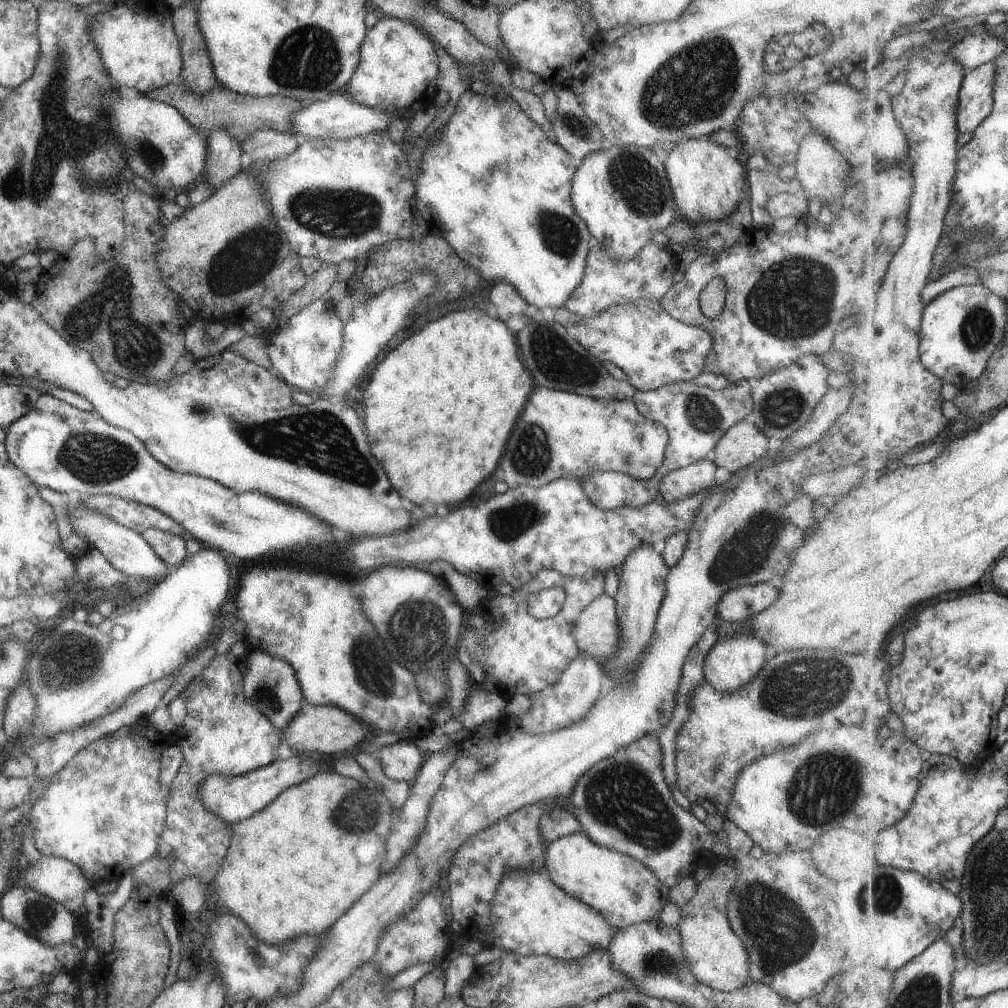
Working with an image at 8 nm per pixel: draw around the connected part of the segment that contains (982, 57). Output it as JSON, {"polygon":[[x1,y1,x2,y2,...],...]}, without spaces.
{"polygon":[[982,32,979,36,966,35,949,49,954,58,965,68,975,70,982,64,994,62,1006,49,1004,38,999,38,991,32]]}

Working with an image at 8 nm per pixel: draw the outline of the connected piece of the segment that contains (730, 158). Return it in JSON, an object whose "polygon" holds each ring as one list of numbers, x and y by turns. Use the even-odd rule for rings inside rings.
{"polygon":[[706,136,677,141,662,163,679,219,694,223,725,219,744,196,745,170,735,159,734,152,711,142]]}

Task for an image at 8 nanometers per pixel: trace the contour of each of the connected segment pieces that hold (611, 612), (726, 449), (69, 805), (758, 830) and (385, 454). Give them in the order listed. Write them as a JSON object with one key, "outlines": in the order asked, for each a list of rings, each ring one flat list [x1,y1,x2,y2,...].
{"outlines":[[[601,593,577,615,571,634,577,652,607,660,616,649,618,627,616,626,615,601]],[[741,420,725,431,706,459,734,473,761,459,771,445,771,440,753,423]],[[141,720,133,725,123,725,115,732,103,735,79,749,57,772,54,772,53,776,50,776,46,789,32,804,27,814,31,828,31,838,33,838,33,844,35,844,37,852,41,855,61,857,72,862,83,873,83,876,91,882,92,886,101,884,103,881,113,880,117,882,124,870,131,869,133,866,156,854,158,838,163,828,164,816,166,815,165,793,161,792,158,783,159,757,160,752,169,746,169,743,165,740,164,735,158,733,153,728,147,720]],[[896,724,886,730,881,736,887,738,881,738,879,732,867,732,862,726,835,726,835,734,833,730,811,732,798,742,795,750,779,749,751,761,729,783,732,797,724,818,748,834,753,845,772,855,785,851,807,851,819,834,839,826,866,837,871,832,879,834,907,816,918,795,920,774,926,764,919,746,903,735]],[[481,302,470,303,455,311,440,315,439,318,432,319,424,324,419,332,408,335,393,347,388,347,379,357,379,362,375,364,368,378,364,378,362,383,362,403,363,417,361,418,364,431,366,432,369,452,373,458,379,462,387,476,392,489,403,499,407,506,421,506,423,502,429,502,434,508,439,504,446,504,449,508,454,508,463,503,469,494,489,478,493,476,493,470,503,454,505,442,509,438,509,432,513,428,515,418,519,416,519,410,523,408,523,402,527,400,527,394,531,392,531,378,525,372,523,364,517,358,518,346,516,345,515,334,509,332,504,321,490,318,483,310]]]}

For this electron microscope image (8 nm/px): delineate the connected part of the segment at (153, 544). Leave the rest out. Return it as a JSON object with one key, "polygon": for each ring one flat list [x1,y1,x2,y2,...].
{"polygon":[[156,528,144,530,140,535,167,566,177,566,186,558,185,536,174,535]]}

